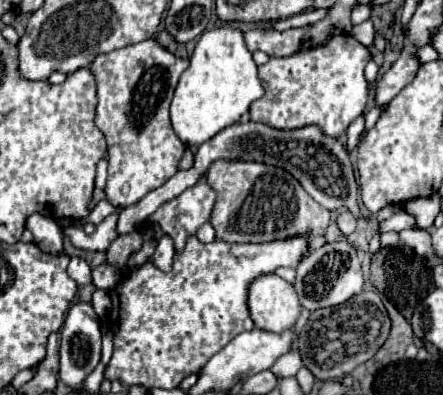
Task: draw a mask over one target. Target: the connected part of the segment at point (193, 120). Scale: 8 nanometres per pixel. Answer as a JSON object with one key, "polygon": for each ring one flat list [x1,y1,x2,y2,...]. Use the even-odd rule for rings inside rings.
{"polygon":[[231,24,217,26,201,34,189,58,189,66,179,78,175,98,171,102,173,130,185,146,199,146,219,130,239,122,251,102,261,96,263,86,257,78,257,64,253,62,253,54,247,50,243,32]]}

